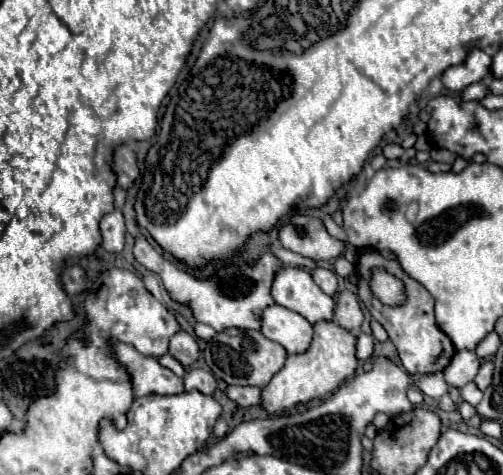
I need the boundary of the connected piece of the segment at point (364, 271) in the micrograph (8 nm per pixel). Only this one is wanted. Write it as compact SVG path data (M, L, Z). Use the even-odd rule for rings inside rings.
M362 248L358 250L358 260L356 260L356 274L358 274L358 296L360 300L366 304L366 308L370 310L370 314L374 316L374 320L378 320L384 330L388 332L390 340L394 342L398 356L404 364L404 368L410 374L432 374L432 372L442 372L452 356L454 356L454 346L452 340L438 328L436 320L434 320L434 298L428 294L428 290L424 290L424 286L420 282L416 282L414 278L410 278L398 264L398 260L388 260L384 258L380 252L372 250L372 248ZM372 266L384 266L386 270L392 270L392 274L396 274L404 286L406 286L406 304L404 306L384 306L378 298L372 296L372 292L368 290L368 270L372 270Z

